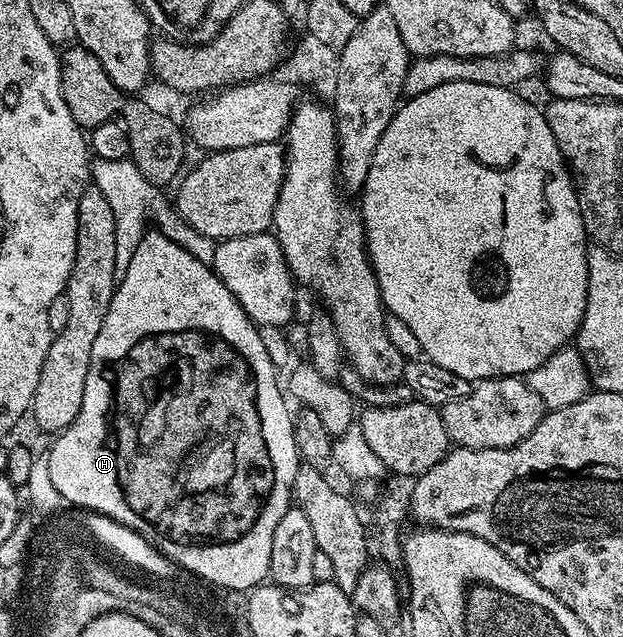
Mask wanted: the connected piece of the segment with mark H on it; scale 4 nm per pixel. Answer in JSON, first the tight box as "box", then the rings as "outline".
{"box":[45,228,301,591],"outline":[[[148,228],[141,243],[137,243],[137,251],[133,251],[133,259],[129,259],[125,279],[116,284],[105,323],[101,323],[101,331],[93,343],[89,375],[85,375],[85,399],[81,399],[81,411],[70,427],[52,440],[55,442],[51,445],[51,454],[45,457],[49,479],[64,502],[81,510],[91,510],[111,517],[124,530],[143,536],[176,566],[184,565],[189,572],[204,577],[203,581],[208,586],[219,586],[230,591],[250,591],[268,580],[273,531],[277,531],[281,515],[292,508],[295,476],[301,464],[293,439],[293,413],[287,410],[288,398],[285,393],[283,398],[279,390],[280,378],[269,359],[269,351],[265,351],[265,343],[261,343],[259,330],[260,326],[251,321],[249,315],[245,315],[241,303],[237,303],[229,287],[225,287],[223,280],[215,274],[208,262],[189,255],[185,247],[173,243],[173,239],[158,229]]]}

